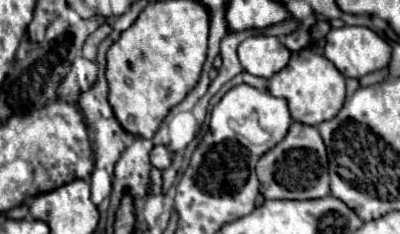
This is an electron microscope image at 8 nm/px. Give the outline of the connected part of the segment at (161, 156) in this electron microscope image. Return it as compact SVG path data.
M154 145L154 149L150 151L150 163L152 163L152 167L156 167L160 171L170 167L170 163L172 163L170 149L164 147L164 145Z

